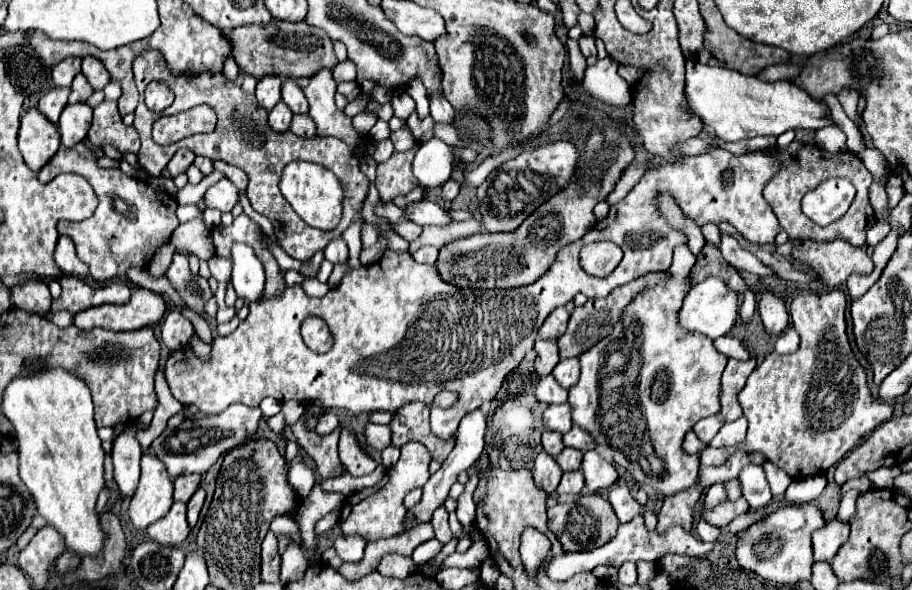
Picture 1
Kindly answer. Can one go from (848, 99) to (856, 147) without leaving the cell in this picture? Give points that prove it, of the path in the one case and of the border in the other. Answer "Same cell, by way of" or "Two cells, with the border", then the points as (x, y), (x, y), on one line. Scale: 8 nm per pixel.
Two cells, with the border (837, 96), (845, 113), (847, 113), (847, 117), (855, 125), (861, 127)

